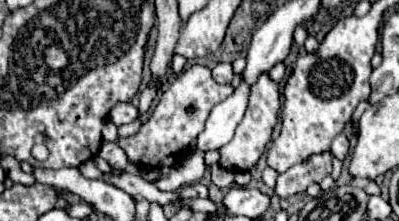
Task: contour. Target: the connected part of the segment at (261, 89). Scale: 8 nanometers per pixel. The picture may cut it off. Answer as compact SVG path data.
M267 73L259 75L257 83L251 85L251 91L249 91L249 105L247 105L247 111L245 111L245 117L243 121L237 125L235 129L235 137L223 145L219 149L221 153L221 159L219 159L219 165L227 171L249 171L255 167L255 163L259 161L261 153L265 151L267 143L271 141L271 133L273 133L273 127L277 125L277 115L279 115L279 109L281 109L281 99L279 99L279 83L275 83Z

